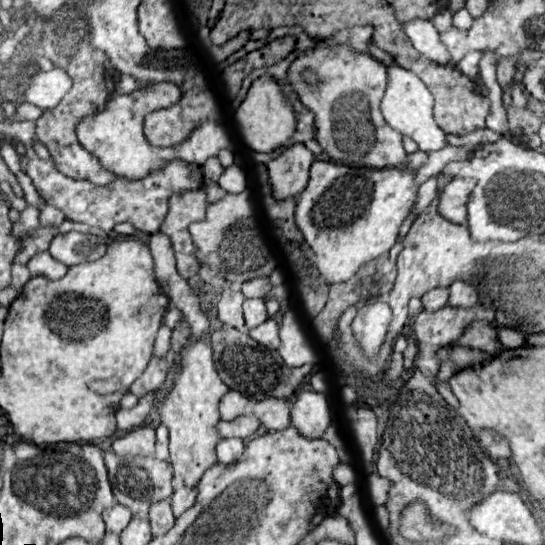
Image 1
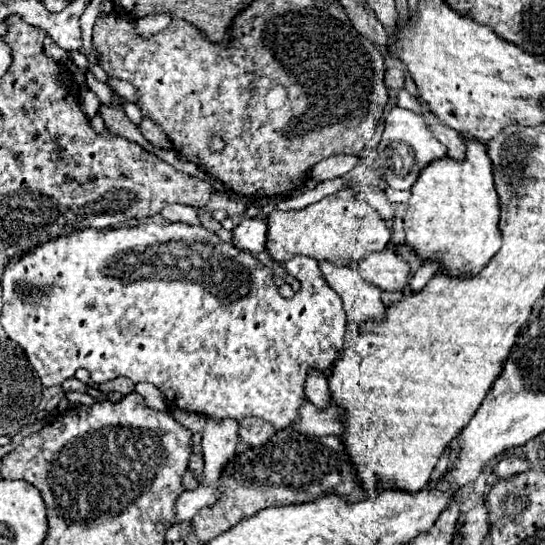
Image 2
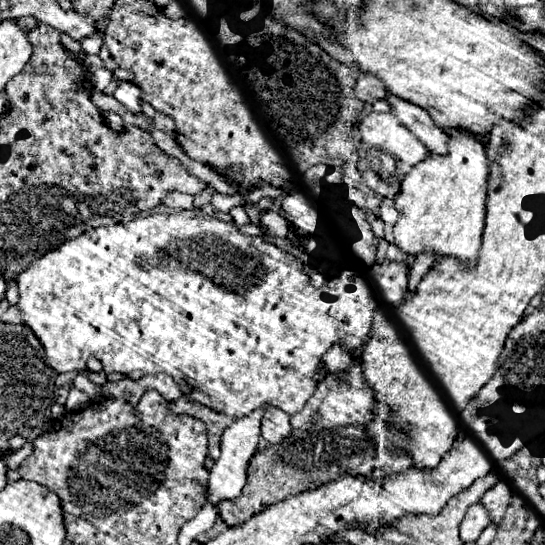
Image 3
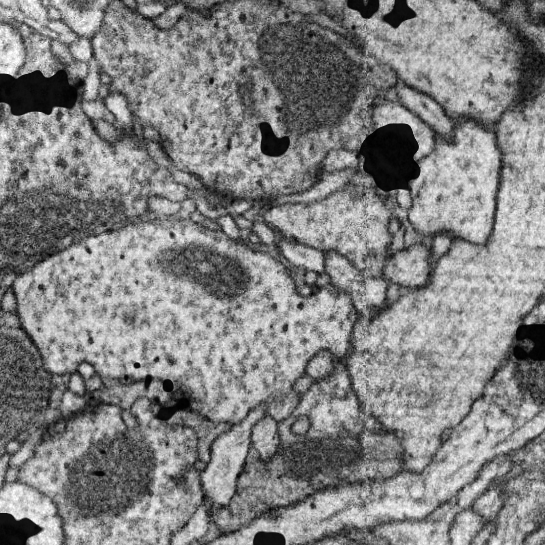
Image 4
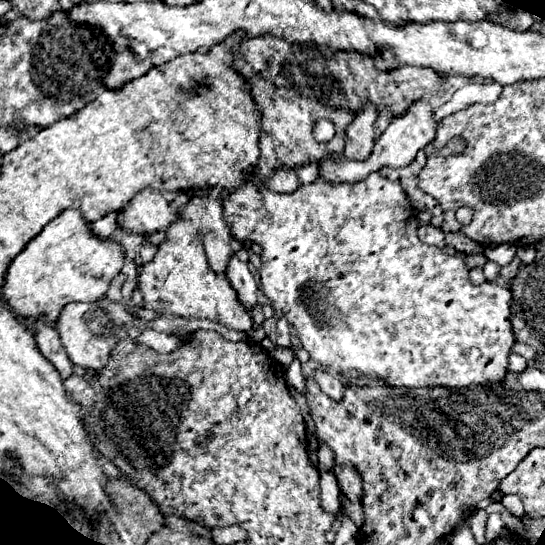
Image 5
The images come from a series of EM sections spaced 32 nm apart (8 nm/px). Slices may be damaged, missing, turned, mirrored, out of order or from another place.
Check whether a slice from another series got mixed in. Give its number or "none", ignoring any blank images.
1

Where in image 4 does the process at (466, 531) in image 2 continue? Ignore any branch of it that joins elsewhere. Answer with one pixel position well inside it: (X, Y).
(490, 504)

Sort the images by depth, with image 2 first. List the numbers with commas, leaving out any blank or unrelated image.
2, 3, 4, 5

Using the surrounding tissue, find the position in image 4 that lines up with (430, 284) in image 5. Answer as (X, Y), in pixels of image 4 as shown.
(124, 341)

